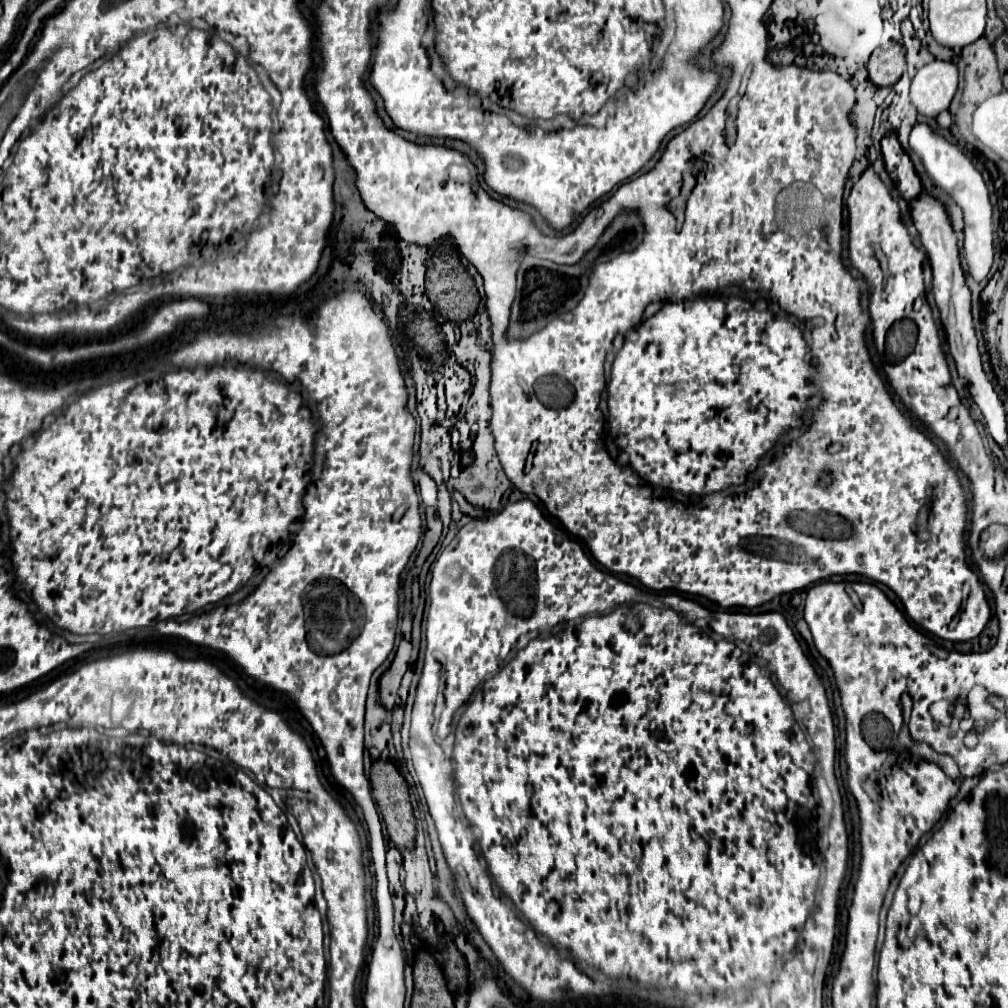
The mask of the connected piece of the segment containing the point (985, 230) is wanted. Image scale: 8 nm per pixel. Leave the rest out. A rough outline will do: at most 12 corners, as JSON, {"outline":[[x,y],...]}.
{"outline":[[918,122],[910,146],[964,212],[964,254],[982,282],[994,260],[988,188],[970,158]]}

